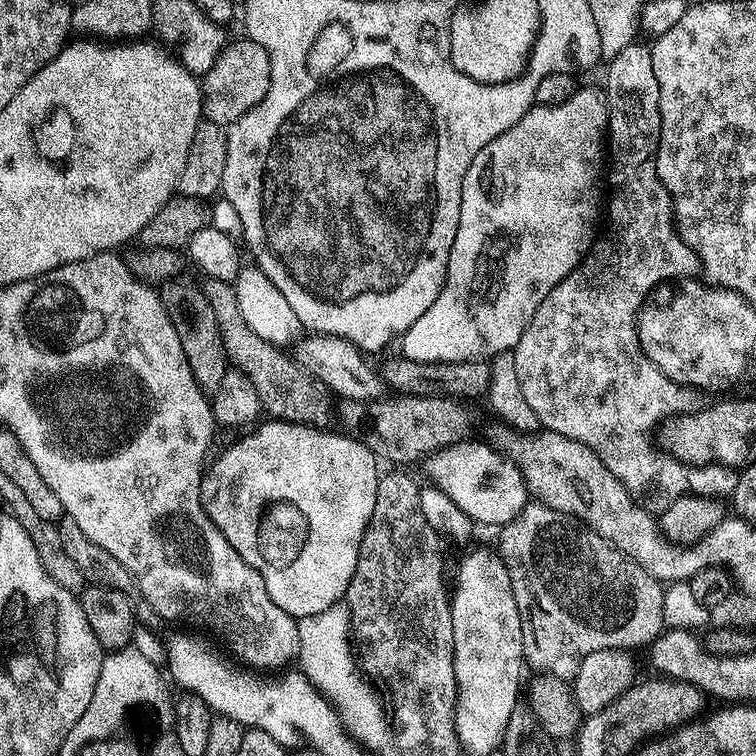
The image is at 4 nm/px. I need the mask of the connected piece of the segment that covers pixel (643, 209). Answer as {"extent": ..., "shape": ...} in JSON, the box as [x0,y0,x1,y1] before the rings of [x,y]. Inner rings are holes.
{"extent":[511,42,740,514],"shape":[[[633,42],[627,44],[616,56],[611,57],[607,64],[608,130],[606,133],[606,152],[610,157],[610,164],[612,160],[612,169],[609,172],[607,169],[606,184],[607,187],[608,184],[612,187],[612,197],[609,200],[607,197],[606,200],[606,223],[603,225],[602,235],[593,243],[592,249],[584,255],[584,260],[579,266],[569,276],[562,278],[562,282],[558,282],[558,286],[554,286],[554,290],[550,290],[550,294],[546,294],[546,298],[542,298],[542,306],[538,306],[538,310],[534,310],[534,318],[530,318],[526,330],[522,330],[522,338],[518,338],[516,347],[511,352],[514,356],[518,379],[521,382],[523,397],[526,398],[527,405],[530,406],[531,410],[534,410],[534,414],[540,419],[541,425],[547,431],[557,432],[566,438],[574,438],[574,442],[582,442],[586,446],[590,446],[590,450],[594,450],[594,454],[598,454],[598,458],[602,458],[606,470],[610,470],[610,474],[614,474],[614,478],[618,478],[618,482],[622,482],[622,486],[626,486],[626,490],[634,503],[642,506],[648,512],[659,514],[666,510],[666,506],[670,506],[670,502],[674,502],[680,496],[691,494],[693,496],[715,496],[717,498],[731,497],[734,486],[738,486],[740,473],[737,469],[728,468],[727,465],[717,462],[697,464],[695,466],[686,464],[679,460],[677,456],[672,455],[670,451],[665,450],[663,447],[660,449],[652,441],[652,435],[655,434],[656,427],[660,423],[663,425],[673,418],[686,416],[692,412],[699,412],[702,407],[702,401],[700,401],[701,393],[697,389],[688,387],[687,384],[676,384],[670,378],[666,378],[666,374],[662,374],[662,370],[658,370],[658,366],[654,366],[654,362],[650,362],[650,358],[646,358],[646,354],[638,342],[636,320],[640,317],[641,308],[649,303],[650,297],[648,295],[659,284],[664,284],[667,280],[676,280],[679,276],[692,276],[695,272],[699,273],[702,267],[700,258],[696,255],[694,249],[680,237],[680,230],[676,227],[674,219],[672,196],[666,190],[666,186],[662,186],[662,182],[658,178],[656,155],[660,145],[662,118],[658,110],[658,78],[654,78],[652,49],[647,43],[639,44],[639,42]]]}

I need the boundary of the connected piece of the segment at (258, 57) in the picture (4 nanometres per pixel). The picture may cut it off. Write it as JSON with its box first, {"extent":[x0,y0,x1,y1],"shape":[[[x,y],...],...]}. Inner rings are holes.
{"extent":[202,38,270,126],"shape":[[[241,38],[233,44],[231,41],[202,78],[203,119],[223,126],[238,122],[266,98],[266,90],[270,90],[270,54],[253,40]]]}

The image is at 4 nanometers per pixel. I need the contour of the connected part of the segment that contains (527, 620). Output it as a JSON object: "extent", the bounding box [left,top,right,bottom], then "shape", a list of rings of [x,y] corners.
{"extent":[498,502,665,678],"shape":[[[529,502],[525,504],[522,511],[519,512],[513,520],[503,525],[499,529],[500,545],[498,551],[506,570],[510,574],[510,582],[514,590],[514,602],[518,602],[518,614],[524,623],[524,654],[529,665],[532,664],[536,670],[543,670],[552,673],[553,676],[561,678],[575,677],[580,660],[586,658],[586,654],[594,654],[598,650],[607,648],[619,648],[621,650],[633,650],[639,644],[644,646],[651,645],[652,641],[665,631],[664,611],[662,602],[664,601],[665,585],[642,570],[642,566],[635,564],[632,559],[617,550],[613,544],[608,544],[597,532],[590,528],[585,528],[575,516],[568,516],[564,512],[554,510],[550,506],[539,502]]]}

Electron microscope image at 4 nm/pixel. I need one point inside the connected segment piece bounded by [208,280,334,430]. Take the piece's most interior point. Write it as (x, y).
(286, 390)

